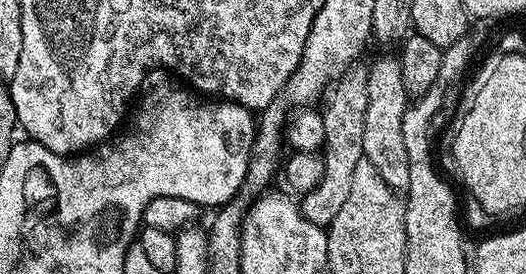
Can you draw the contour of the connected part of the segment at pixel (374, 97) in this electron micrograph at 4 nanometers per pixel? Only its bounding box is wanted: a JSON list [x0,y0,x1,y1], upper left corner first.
[363,56,411,191]

